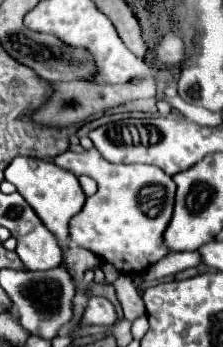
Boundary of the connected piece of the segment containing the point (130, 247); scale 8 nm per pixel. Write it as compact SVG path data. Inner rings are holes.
M97 149L83 153L65 151L51 161L75 175L89 175L99 185L97 193L87 197L81 213L71 219L69 231L75 245L85 247L103 261L115 265L121 275L143 273L149 265L169 253L163 245L163 231L173 213L175 183L165 171L155 165L113 165L105 161Z

